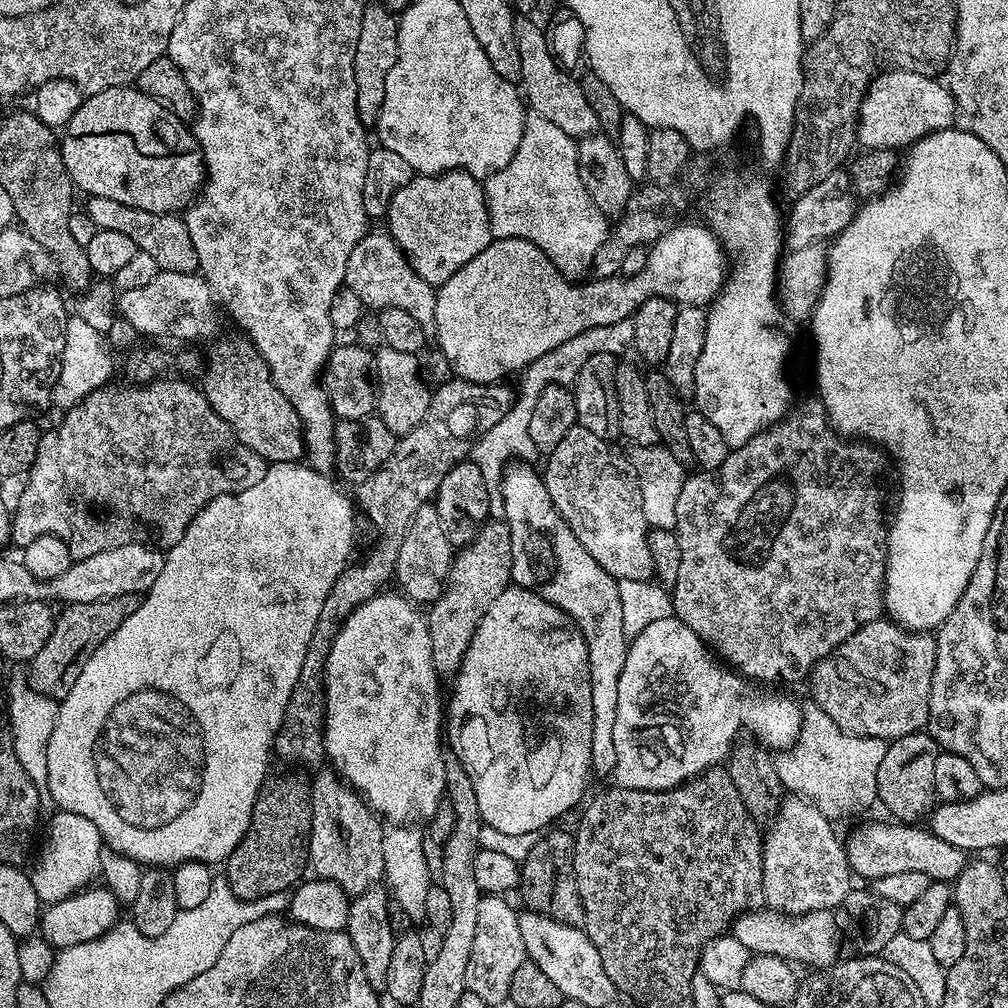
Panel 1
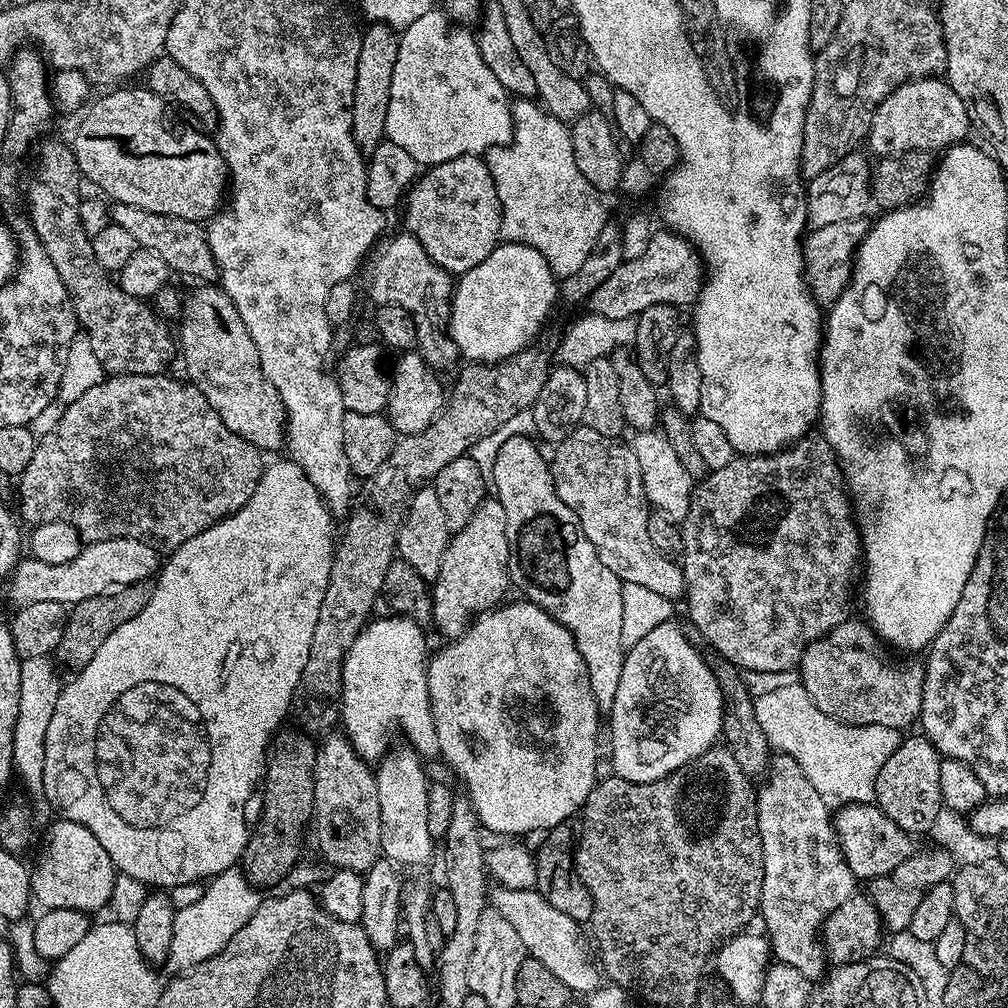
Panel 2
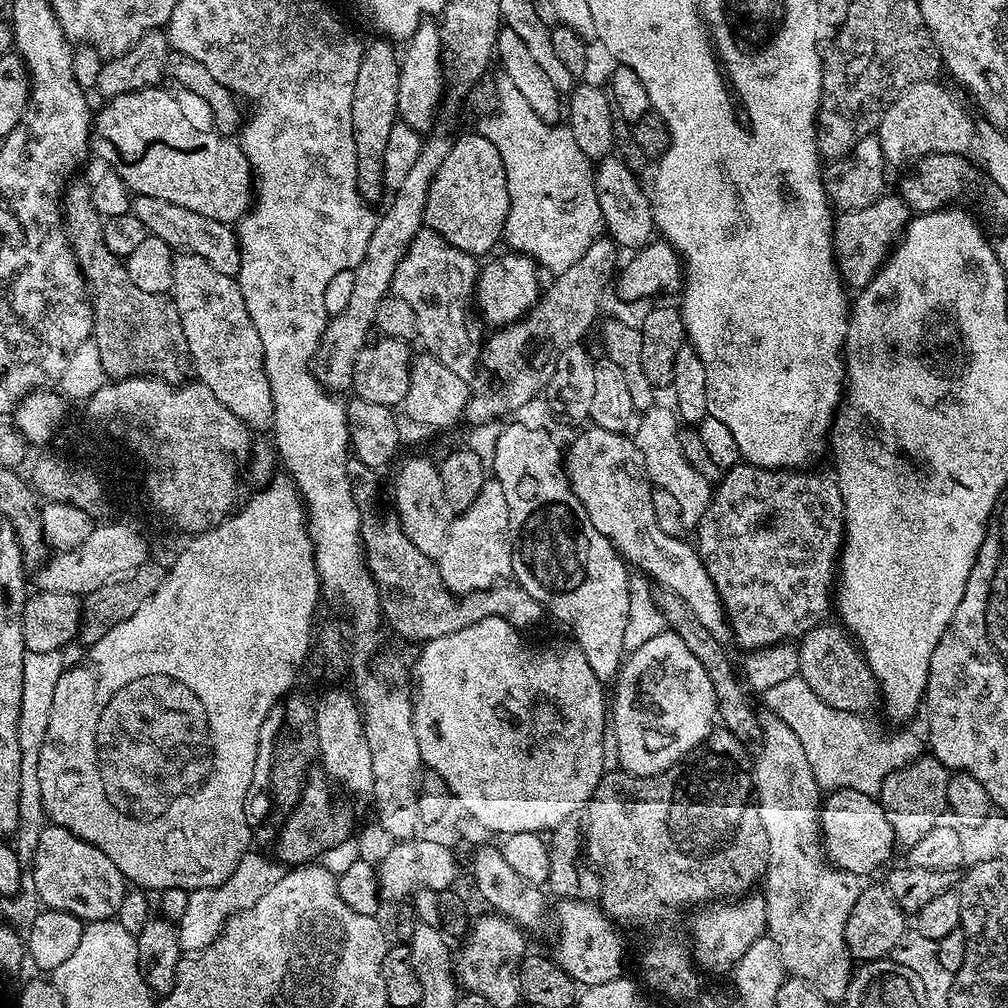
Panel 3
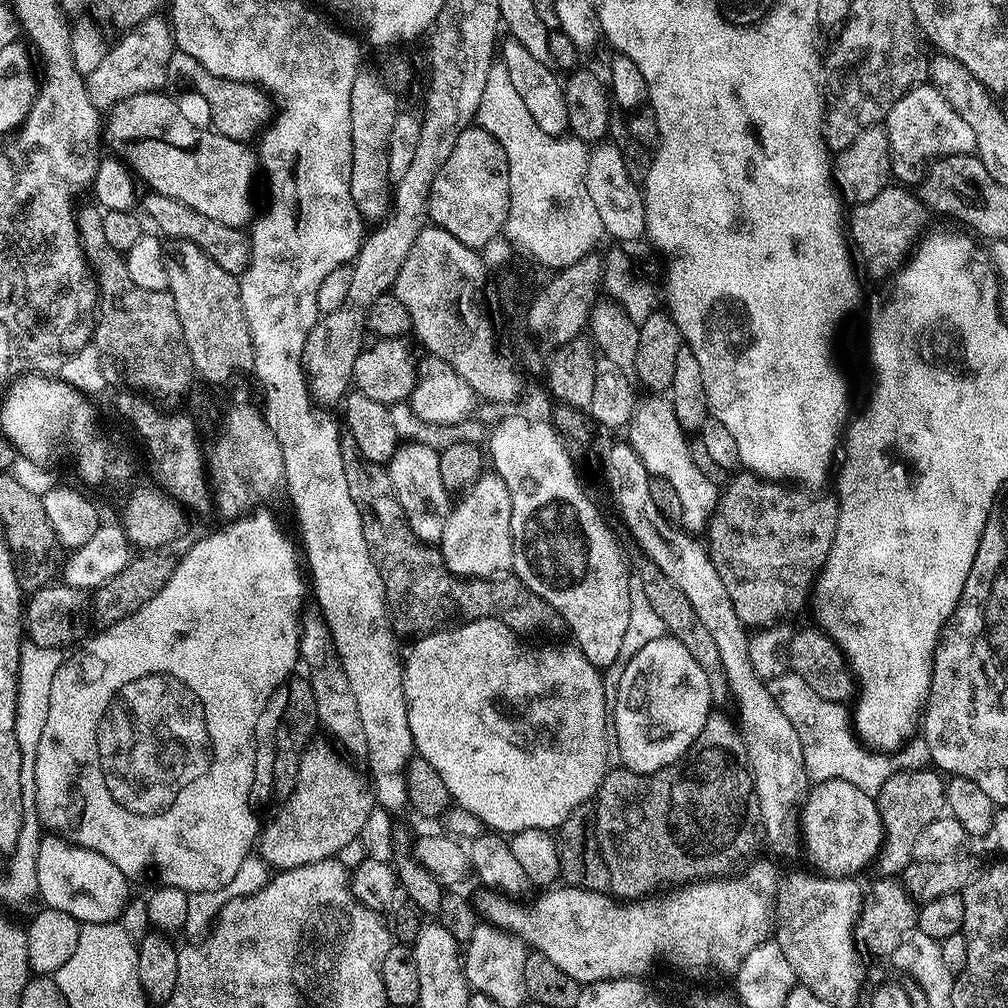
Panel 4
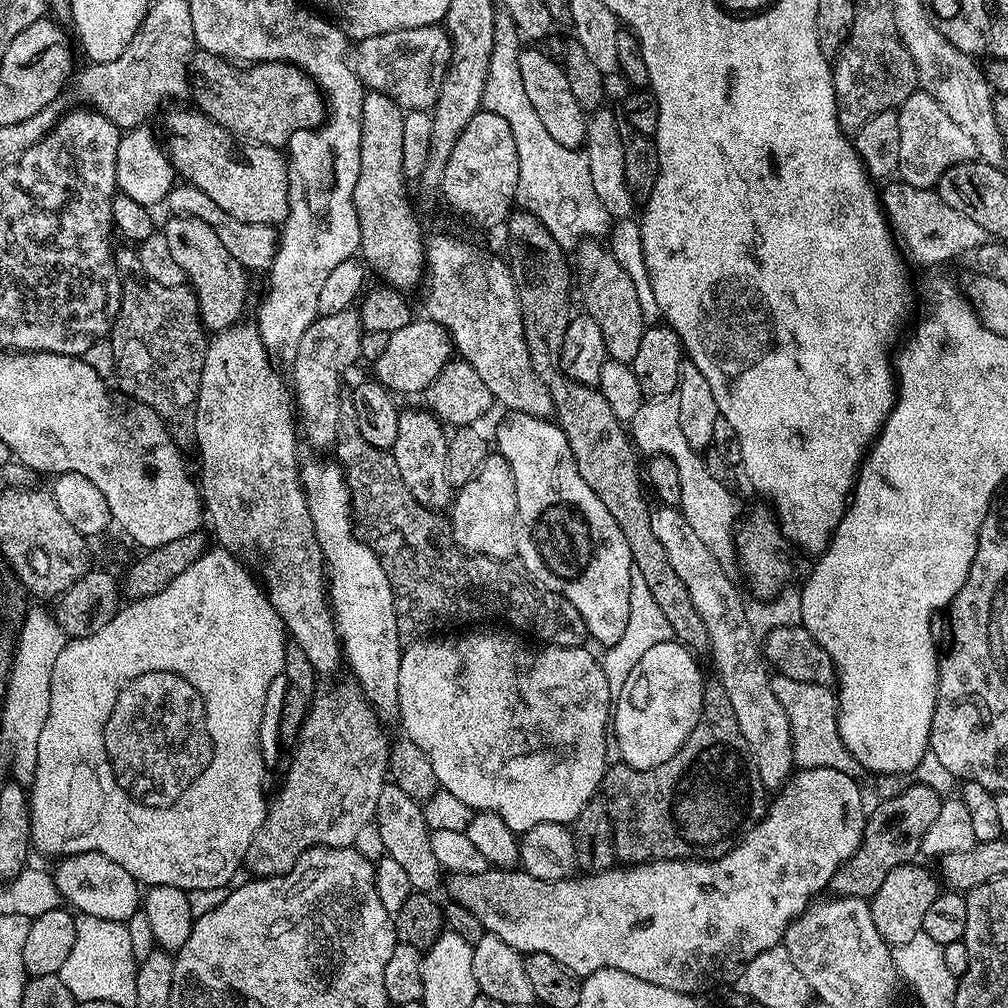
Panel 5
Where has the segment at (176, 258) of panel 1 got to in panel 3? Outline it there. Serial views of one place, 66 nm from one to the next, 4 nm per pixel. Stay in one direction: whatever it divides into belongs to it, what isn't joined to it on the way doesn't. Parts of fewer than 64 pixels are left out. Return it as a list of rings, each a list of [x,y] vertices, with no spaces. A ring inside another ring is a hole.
[[[136,196],[130,204],[131,215],[137,216],[145,229],[173,250],[187,250],[210,262],[219,272],[235,277],[240,270],[240,250],[237,235],[227,224],[206,218],[202,214],[194,214],[182,206],[174,206],[170,202],[149,196]]]

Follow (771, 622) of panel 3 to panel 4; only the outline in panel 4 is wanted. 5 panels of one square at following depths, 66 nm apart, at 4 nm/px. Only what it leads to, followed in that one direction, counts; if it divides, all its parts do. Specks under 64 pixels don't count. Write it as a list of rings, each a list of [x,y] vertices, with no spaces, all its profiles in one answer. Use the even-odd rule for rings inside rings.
[[[747,470],[737,471],[723,489],[720,502],[708,523],[706,547],[730,600],[734,602],[738,618],[749,629],[760,630],[775,625],[772,624],[775,620],[809,603],[816,577],[830,554],[840,513],[837,501],[831,495],[820,495],[824,494],[797,490],[787,483],[765,480],[763,476]]]

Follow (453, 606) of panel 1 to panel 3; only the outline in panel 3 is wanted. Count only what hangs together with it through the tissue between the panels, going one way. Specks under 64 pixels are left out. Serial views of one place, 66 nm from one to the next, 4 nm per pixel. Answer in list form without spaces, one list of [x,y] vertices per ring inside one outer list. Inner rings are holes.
[[[495,478],[485,479],[482,490],[478,490],[478,498],[448,525],[438,567],[442,582],[453,594],[485,592],[512,576],[510,506],[506,506],[506,494]]]

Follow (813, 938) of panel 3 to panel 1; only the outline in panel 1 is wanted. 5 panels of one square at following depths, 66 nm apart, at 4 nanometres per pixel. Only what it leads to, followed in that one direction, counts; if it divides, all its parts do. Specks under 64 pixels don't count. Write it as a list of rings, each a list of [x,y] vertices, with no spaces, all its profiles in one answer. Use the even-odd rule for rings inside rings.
[[[792,794],[780,801],[780,808],[767,825],[762,840],[762,886],[767,907],[775,912],[799,914],[836,910],[843,905],[854,887],[854,873],[848,861],[845,841],[836,837],[832,824],[833,821],[811,800]]]

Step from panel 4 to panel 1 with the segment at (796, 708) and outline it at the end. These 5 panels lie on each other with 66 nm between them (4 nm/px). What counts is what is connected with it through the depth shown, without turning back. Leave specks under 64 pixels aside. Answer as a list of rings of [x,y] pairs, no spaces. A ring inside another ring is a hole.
[[[814,702],[809,703],[809,708],[803,709],[803,714],[800,736],[790,749],[792,761],[786,766],[778,767],[778,778],[785,789],[805,800],[811,800],[829,818],[848,816],[859,808],[868,808],[872,803],[875,805],[878,800],[878,766],[882,766],[882,757],[886,754],[889,741],[870,736],[855,736],[842,730],[842,726],[838,726],[838,722],[834,722],[834,718],[830,718],[830,714],[826,714],[826,710],[822,710]]]

